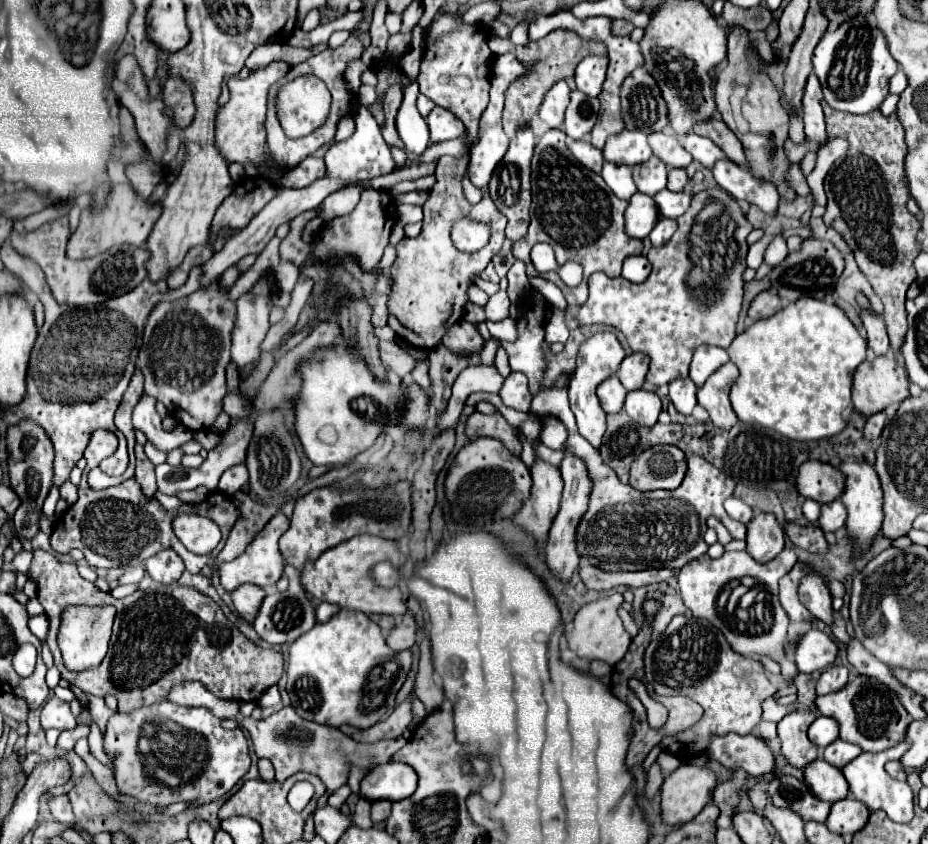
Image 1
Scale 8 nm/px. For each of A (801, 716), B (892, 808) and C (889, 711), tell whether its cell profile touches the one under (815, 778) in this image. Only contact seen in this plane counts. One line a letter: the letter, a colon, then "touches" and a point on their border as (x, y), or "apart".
A: touches (811, 762)
B: touches (846, 781)
C: apart

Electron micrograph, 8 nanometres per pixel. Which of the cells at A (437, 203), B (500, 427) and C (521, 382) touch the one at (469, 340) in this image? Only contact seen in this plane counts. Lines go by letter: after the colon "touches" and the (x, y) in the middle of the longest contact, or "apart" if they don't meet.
A: touches (448, 328)
B: apart
C: apart

